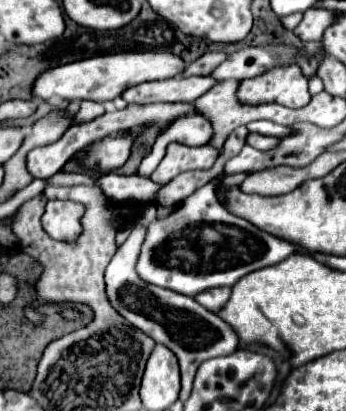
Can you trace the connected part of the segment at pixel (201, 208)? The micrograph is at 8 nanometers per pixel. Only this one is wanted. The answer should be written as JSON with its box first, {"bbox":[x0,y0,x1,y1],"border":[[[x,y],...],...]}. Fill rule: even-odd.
{"bbox":[118,183,304,297],"border":[[[214,183],[196,189],[164,219],[158,219],[154,205],[142,203],[136,221],[130,227],[122,227],[118,233],[126,239],[134,227],[146,227],[146,239],[136,263],[140,279],[190,297],[212,287],[232,287],[238,279],[256,269],[274,265],[290,253],[304,253],[300,247],[258,231],[246,219],[228,213],[214,195]]]}

